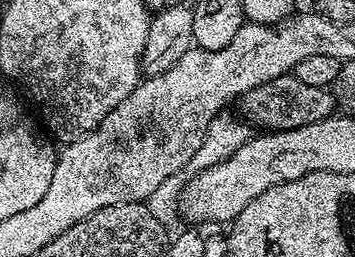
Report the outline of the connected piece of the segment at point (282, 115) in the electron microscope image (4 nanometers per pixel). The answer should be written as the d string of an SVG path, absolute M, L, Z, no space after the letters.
M293 74L281 76L272 82L264 82L248 90L236 104L237 115L246 124L268 132L296 130L300 126L308 126L312 122L326 120L332 115L335 108L336 101L333 91L320 86L304 86L304 82L297 80Z

